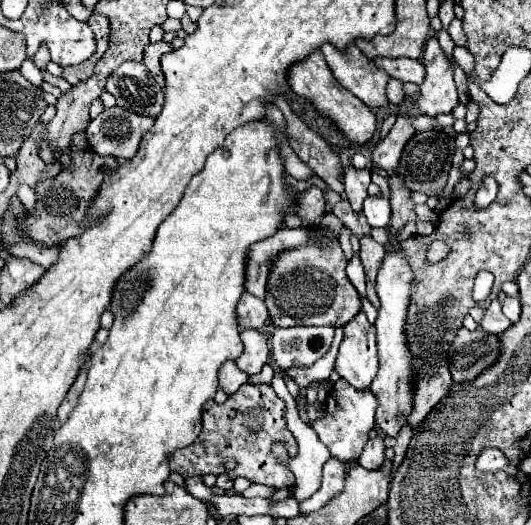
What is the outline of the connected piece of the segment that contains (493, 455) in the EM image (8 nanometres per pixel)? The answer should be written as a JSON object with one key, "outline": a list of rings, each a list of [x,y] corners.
{"outline":[[[484,450],[484,452],[478,456],[476,466],[478,466],[480,470],[502,470],[502,468],[508,466],[508,462],[510,462],[510,460],[508,460],[506,456],[502,456],[500,450]]]}

